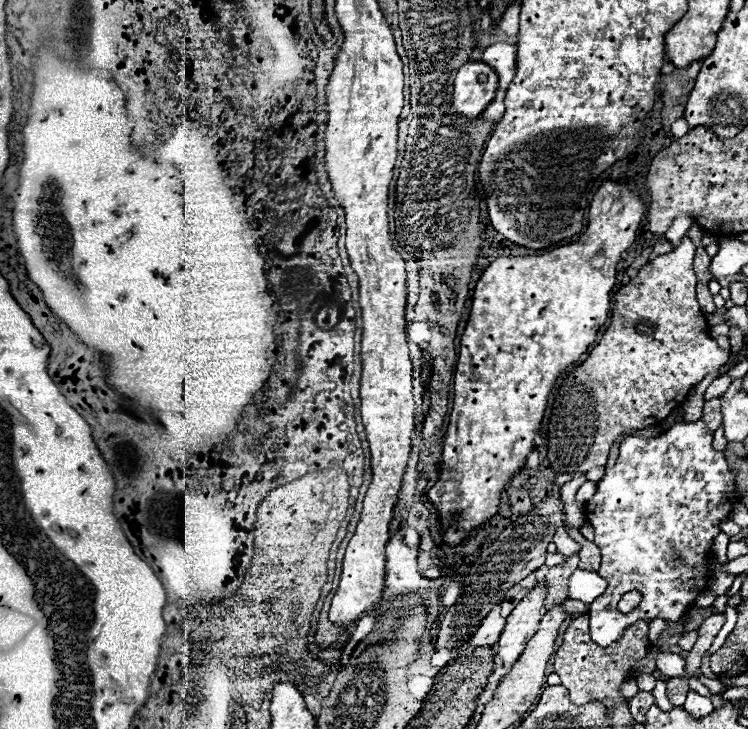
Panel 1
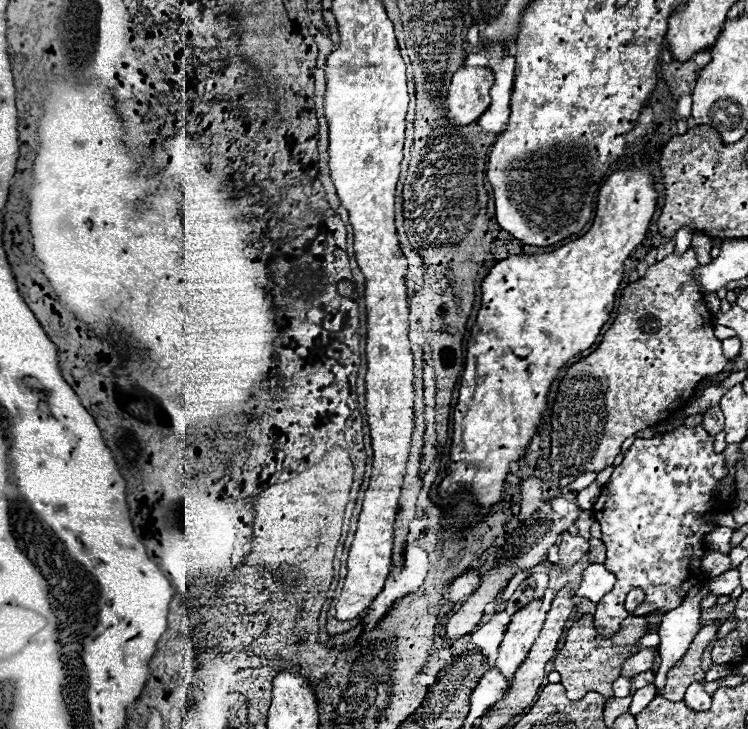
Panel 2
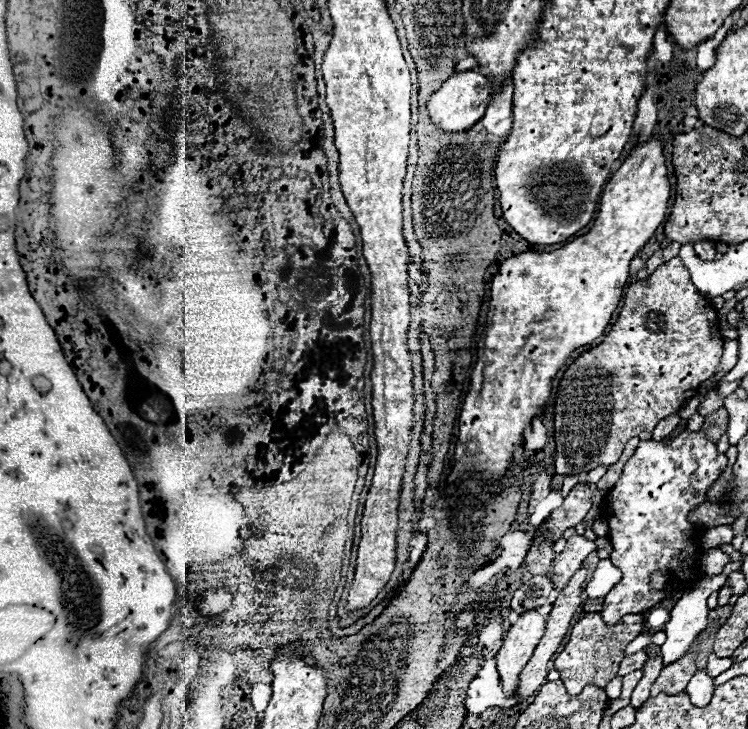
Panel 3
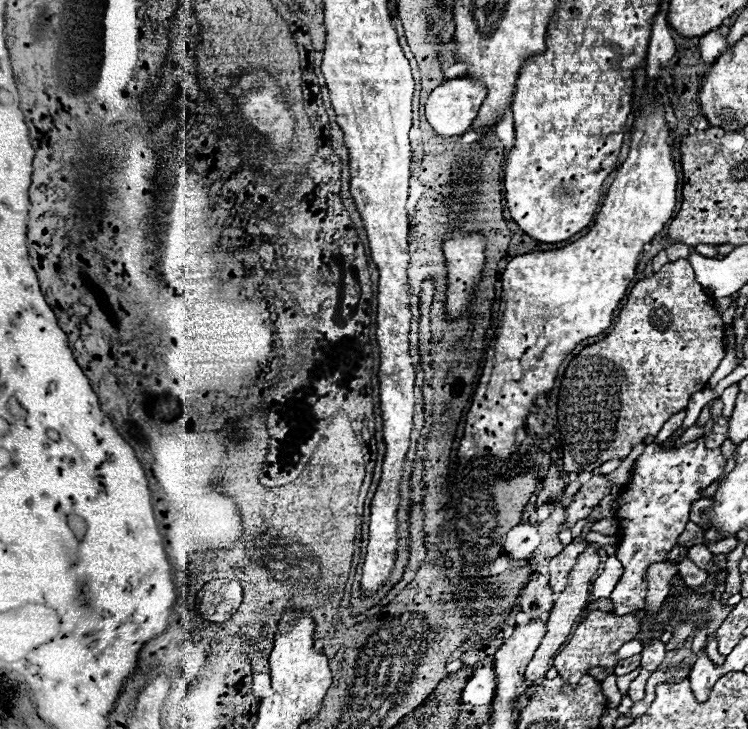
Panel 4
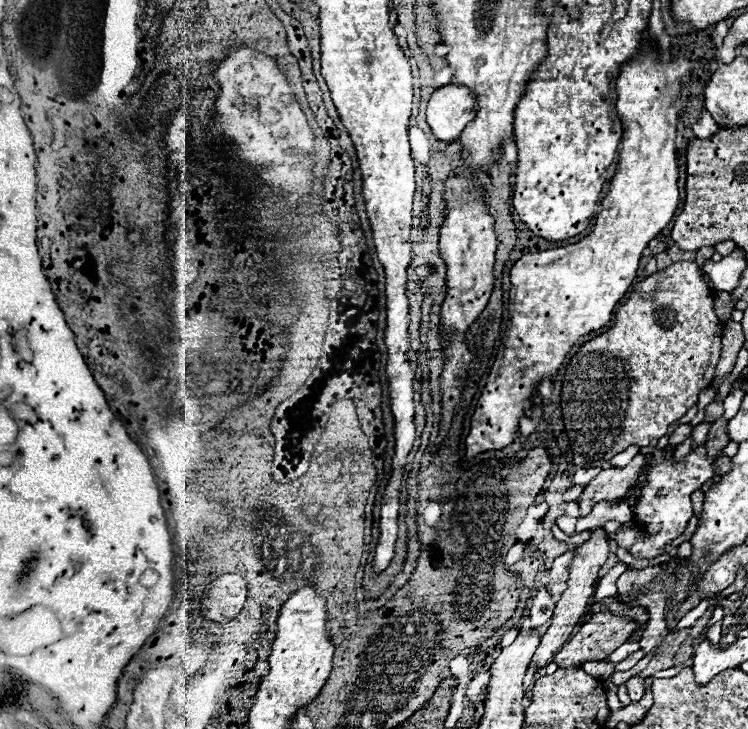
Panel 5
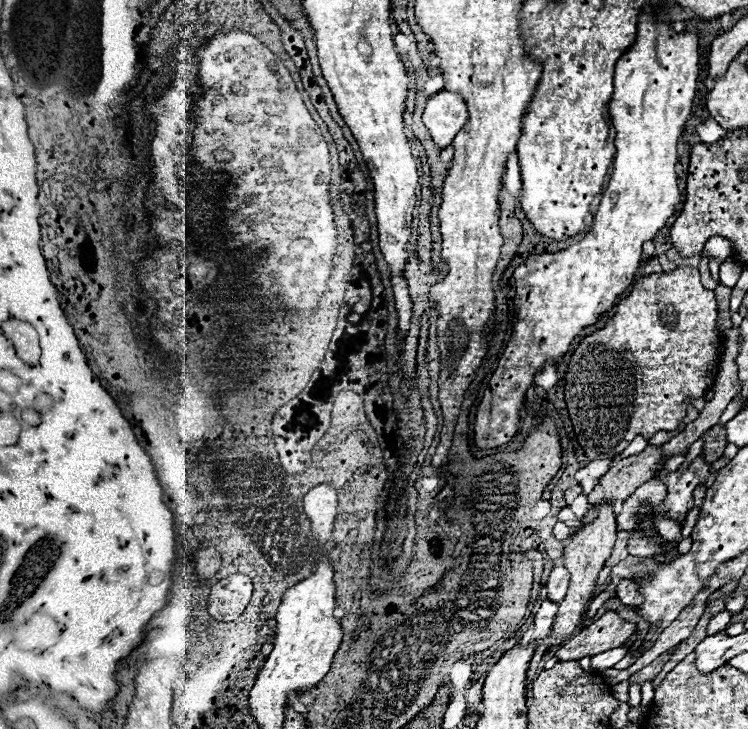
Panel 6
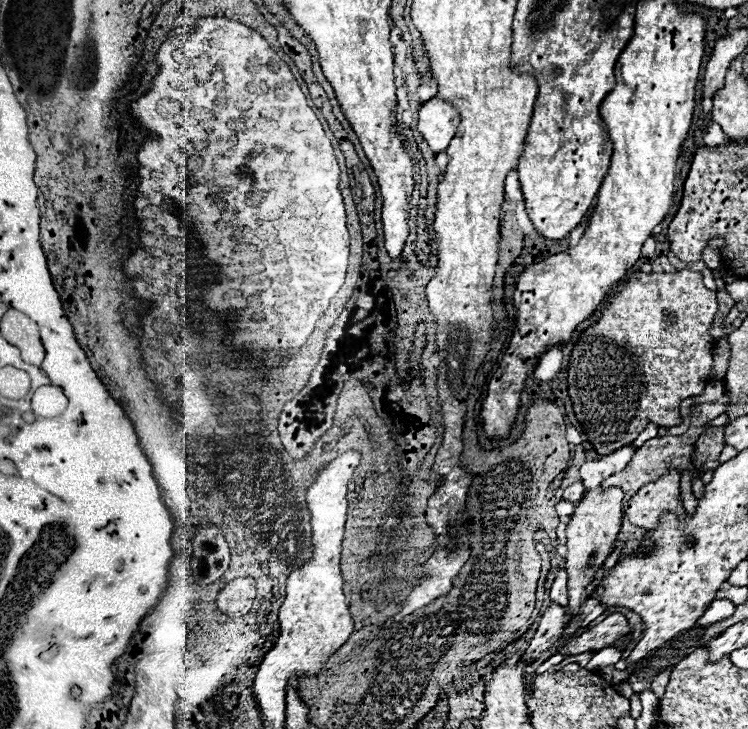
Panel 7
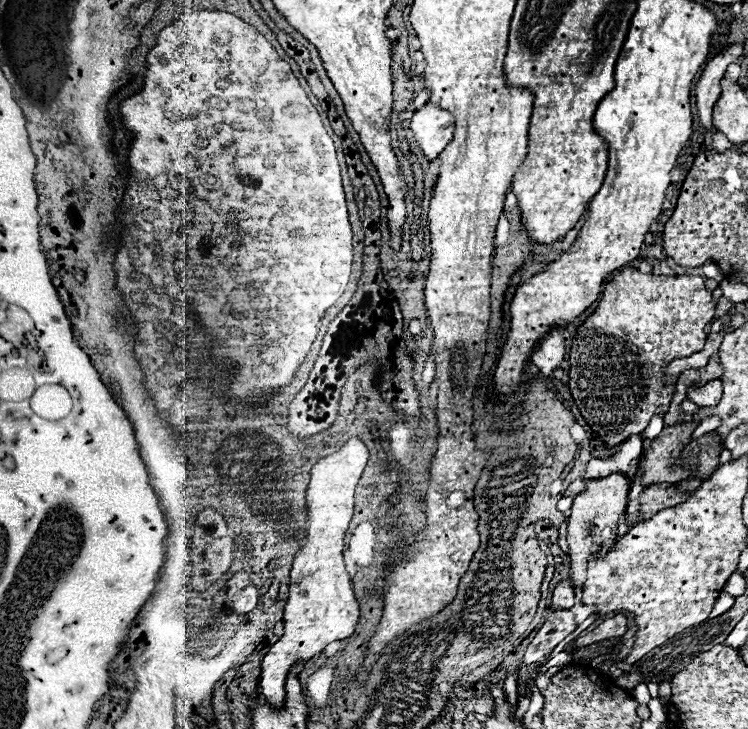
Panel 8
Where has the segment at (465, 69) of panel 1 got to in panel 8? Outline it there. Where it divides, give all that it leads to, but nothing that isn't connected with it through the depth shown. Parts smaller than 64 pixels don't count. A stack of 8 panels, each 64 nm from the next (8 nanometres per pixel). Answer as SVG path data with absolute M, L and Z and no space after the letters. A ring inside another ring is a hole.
M426 104L418 112L414 112L410 120L410 130L418 142L420 152L432 162L450 142L450 136L454 132L454 118L440 108Z

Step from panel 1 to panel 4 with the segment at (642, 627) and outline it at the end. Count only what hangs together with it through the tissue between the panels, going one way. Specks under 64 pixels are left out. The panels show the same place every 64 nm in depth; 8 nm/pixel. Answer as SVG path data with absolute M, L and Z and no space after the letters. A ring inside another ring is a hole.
M594 610L586 616L582 624L572 634L572 640L560 650L560 654L554 658L554 668L566 676L568 682L578 684L580 676L588 674L588 668L592 666L608 666L614 668L618 664L616 652L622 644L632 640L640 630L640 620L634 614L624 614L624 616L614 616L610 612Z

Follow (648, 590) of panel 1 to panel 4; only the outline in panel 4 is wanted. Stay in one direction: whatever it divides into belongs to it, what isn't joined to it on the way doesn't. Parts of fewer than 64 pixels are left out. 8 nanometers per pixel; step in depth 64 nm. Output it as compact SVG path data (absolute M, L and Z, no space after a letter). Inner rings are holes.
M702 438L692 440L682 448L662 448L660 444L646 444L644 454L636 458L632 466L634 474L620 490L618 524L622 530L622 542L618 544L616 558L624 566L624 576L610 596L616 616L644 608L646 568L666 560L666 554L678 544L678 536L684 532L684 526L690 520L688 514L692 502L702 498L700 492L722 474L724 464L726 458L722 456L722 452L708 450Z

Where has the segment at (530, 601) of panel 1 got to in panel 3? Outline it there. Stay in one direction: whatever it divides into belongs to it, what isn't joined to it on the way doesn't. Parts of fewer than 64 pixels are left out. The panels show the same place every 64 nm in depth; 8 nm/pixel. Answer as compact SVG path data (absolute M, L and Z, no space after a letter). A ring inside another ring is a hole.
M536 610L524 612L522 620L510 626L508 636L504 638L502 648L496 654L498 672L502 680L502 688L506 696L514 696L518 688L518 678L526 662L530 660L530 654L538 646L538 640L544 634L544 616Z

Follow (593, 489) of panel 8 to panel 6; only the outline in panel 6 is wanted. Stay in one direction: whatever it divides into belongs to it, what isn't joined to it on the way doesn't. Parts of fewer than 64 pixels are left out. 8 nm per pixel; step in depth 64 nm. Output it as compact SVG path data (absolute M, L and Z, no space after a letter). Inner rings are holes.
M600 500L596 504L590 504L588 510L594 510L596 518L592 522L588 522L588 524L578 524L574 534L570 536L566 548L564 548L564 566L570 572L570 586L568 586L568 594L566 594L564 602L560 604L560 610L558 610L558 616L556 616L556 624L554 624L554 630L552 630L552 640L550 640L548 650L552 650L554 646L562 644L574 632L574 628L578 626L578 622L580 622L582 614L586 612L588 602L592 598L598 574L604 568L606 560L610 558L614 542L616 542L618 530L616 530L616 512L614 512L612 500Z

